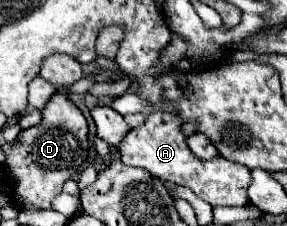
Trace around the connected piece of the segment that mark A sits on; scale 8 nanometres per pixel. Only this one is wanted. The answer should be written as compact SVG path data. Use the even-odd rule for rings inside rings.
M164 111L150 113L142 127L130 129L128 135L120 141L118 149L120 149L122 161L132 167L142 167L164 181L192 189L200 199L204 199L212 207L216 207L216 205L246 207L248 205L246 191L250 185L250 169L240 163L232 163L220 155L214 159L208 159L208 161L198 159L188 149L188 145L184 141L186 137L180 133L180 125L182 125L182 121L178 117L174 117L172 113L164 113Z

